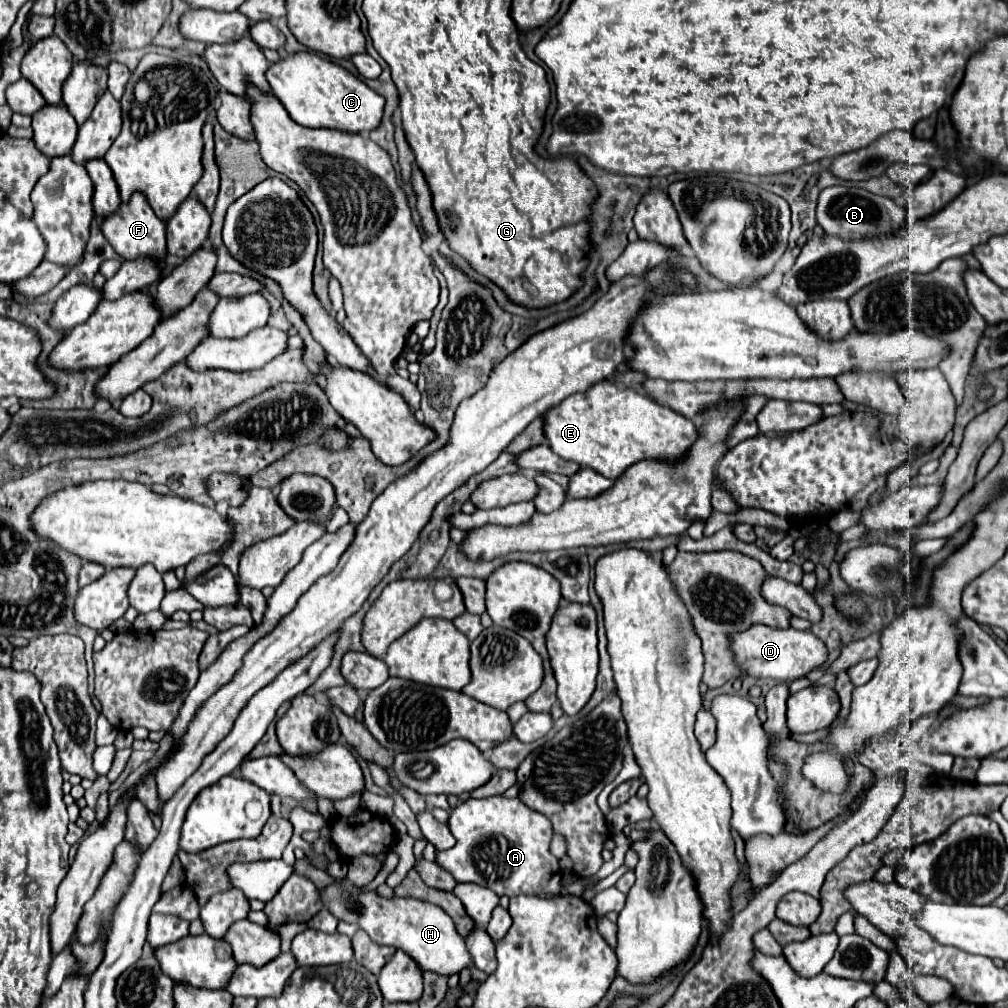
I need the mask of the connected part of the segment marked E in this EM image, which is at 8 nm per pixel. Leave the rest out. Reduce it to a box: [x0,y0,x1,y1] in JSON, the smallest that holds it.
[544,379,696,479]

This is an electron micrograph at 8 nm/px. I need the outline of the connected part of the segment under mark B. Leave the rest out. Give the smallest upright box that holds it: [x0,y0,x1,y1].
[816,185,906,239]

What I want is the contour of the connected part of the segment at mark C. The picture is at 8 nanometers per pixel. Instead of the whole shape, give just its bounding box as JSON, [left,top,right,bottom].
[268,51,384,133]

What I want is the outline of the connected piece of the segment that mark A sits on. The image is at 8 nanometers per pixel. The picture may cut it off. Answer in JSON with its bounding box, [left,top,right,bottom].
[436,795,560,895]

